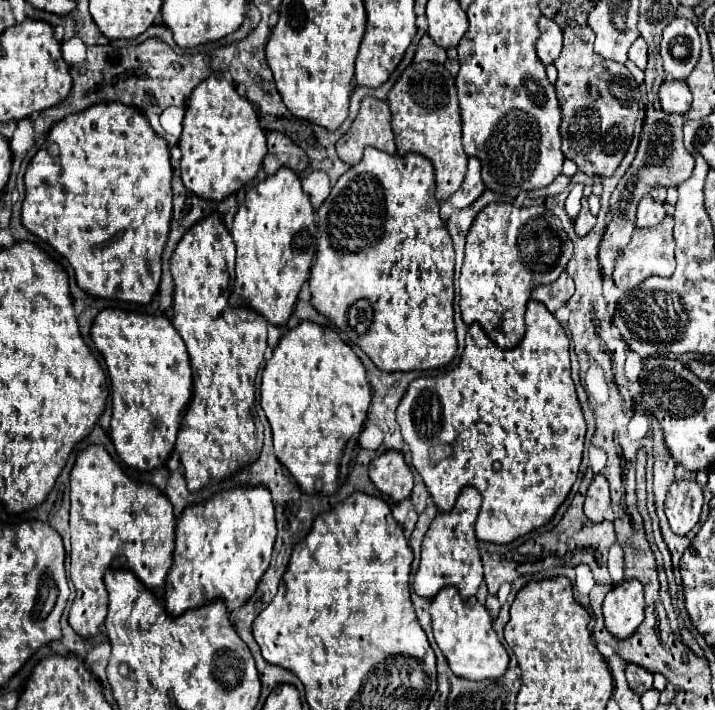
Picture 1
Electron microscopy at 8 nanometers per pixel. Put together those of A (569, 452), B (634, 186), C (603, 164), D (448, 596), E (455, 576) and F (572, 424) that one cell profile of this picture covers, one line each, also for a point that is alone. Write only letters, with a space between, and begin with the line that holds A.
A F
B
C
D
E

